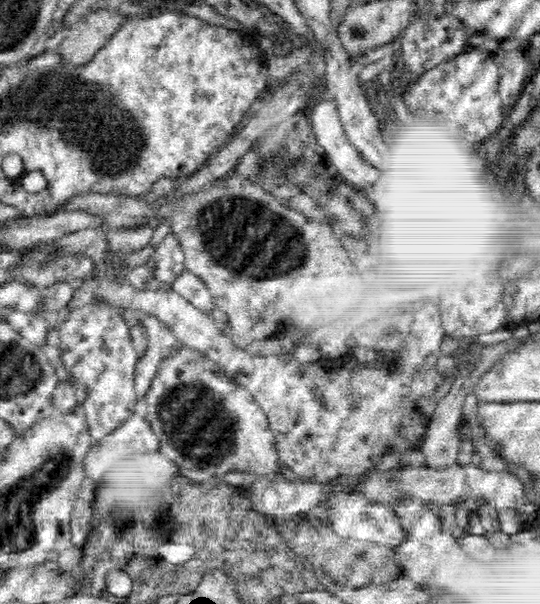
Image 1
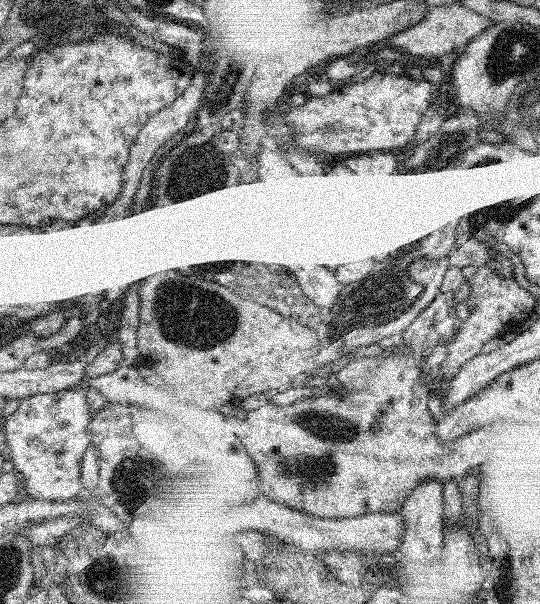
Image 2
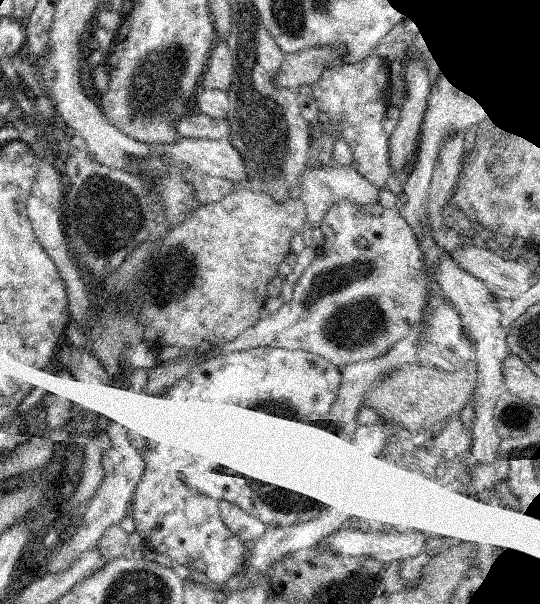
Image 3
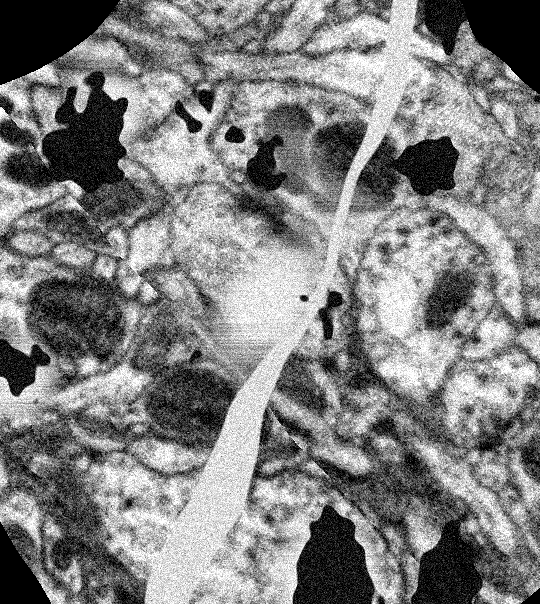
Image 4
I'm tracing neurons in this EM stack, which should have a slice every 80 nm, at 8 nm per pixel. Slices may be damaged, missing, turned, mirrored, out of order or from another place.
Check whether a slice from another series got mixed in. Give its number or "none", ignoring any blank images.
none

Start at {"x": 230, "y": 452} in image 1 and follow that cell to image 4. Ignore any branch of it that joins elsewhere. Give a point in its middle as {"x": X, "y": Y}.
{"x": 424, "y": 285}

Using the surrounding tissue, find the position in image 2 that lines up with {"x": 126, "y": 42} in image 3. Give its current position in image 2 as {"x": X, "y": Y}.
{"x": 342, "y": 92}

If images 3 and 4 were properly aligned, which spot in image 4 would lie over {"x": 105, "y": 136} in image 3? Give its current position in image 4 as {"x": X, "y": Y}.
{"x": 105, "y": 378}

